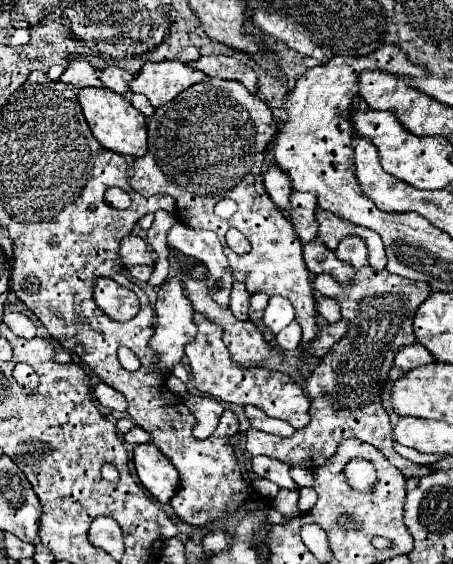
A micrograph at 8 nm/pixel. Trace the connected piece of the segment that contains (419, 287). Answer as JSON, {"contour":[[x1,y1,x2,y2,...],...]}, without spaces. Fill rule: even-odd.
{"contour":[[347,236,335,250,339,260,347,260,355,268,355,280,341,284,333,276,319,274,313,282,313,288,321,296,333,296,341,304,341,314,349,320,349,332,333,346,329,356,321,358,315,372,307,378,307,394,311,398,311,424,303,430,297,430,291,438,281,438,265,434,259,430,247,430,247,452,251,456,269,456,281,460,289,466,305,466,309,470,321,466,325,458,333,456,337,446,345,438,359,438,367,444,373,444,403,476,425,476,431,474,431,468,413,464,401,458,393,450,393,436,389,416,381,404,383,384,389,380,387,374,393,366,393,358,399,348,413,344,413,316,417,308,431,294,429,284,419,280,405,280,393,276,387,270,375,270,367,262,367,248,357,236]]}

